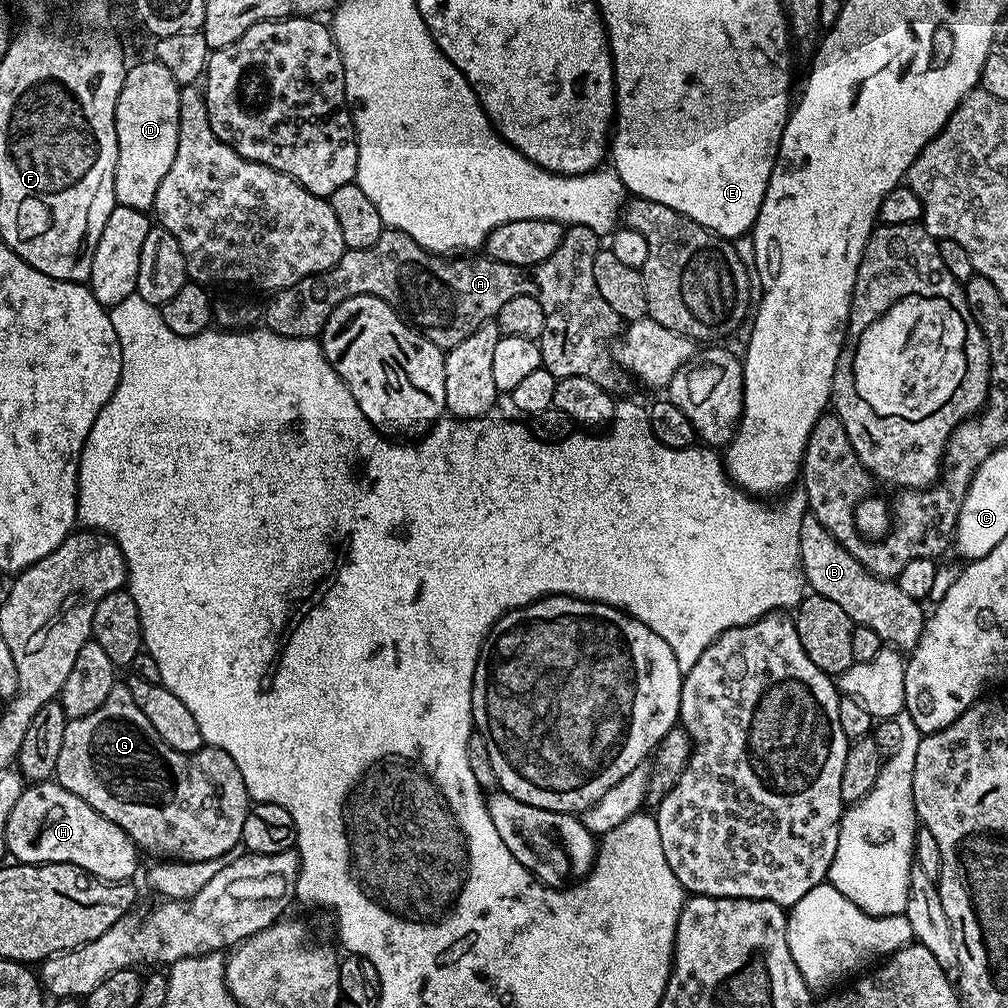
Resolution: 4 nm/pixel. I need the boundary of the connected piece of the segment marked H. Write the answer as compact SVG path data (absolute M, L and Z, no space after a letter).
M32 782L25 787L18 802L14 802L14 810L10 810L6 838L2 844L8 847L12 855L9 857L21 864L73 864L99 880L109 882L131 881L141 856L135 842L117 824L95 812L89 804L82 802L82 798L78 798L78 794L70 794L70 790L55 782Z

